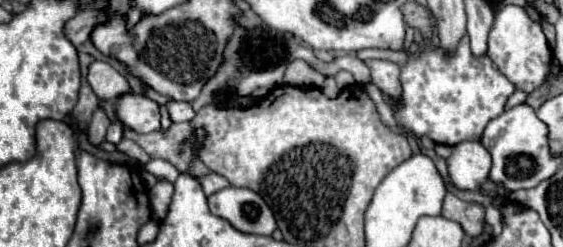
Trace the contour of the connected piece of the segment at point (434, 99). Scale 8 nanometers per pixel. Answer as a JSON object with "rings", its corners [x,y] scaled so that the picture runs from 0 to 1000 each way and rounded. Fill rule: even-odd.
{"rings":[[[829,146],[819,162],[808,227],[790,235],[783,194],[755,194],[734,243],[712,267],[716,421],[702,429],[709,502],[734,526],[737,551],[762,551],[783,583],[815,583],[822,567],[854,559],[869,486],[893,453],[901,397],[915,348],[883,283],[865,227],[851,243],[833,202]]]}

